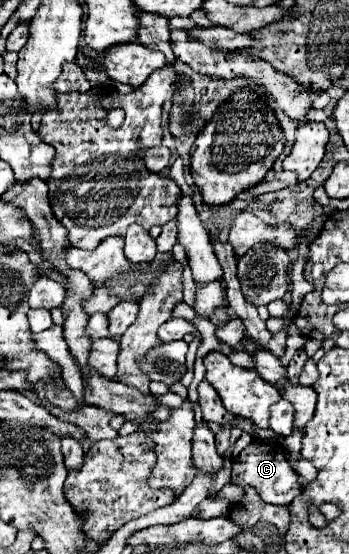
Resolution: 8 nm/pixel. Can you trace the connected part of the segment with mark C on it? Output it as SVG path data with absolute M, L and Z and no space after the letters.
M253 442L237 458L233 458L231 482L237 484L237 486L241 486L241 488L245 488L245 486L255 488L263 502L277 504L277 506L289 506L291 500L295 496L299 496L299 492L303 490L301 484L299 484L297 474L289 466L289 460L287 460L285 452L281 448L277 448L277 446L259 444L259 442Z

